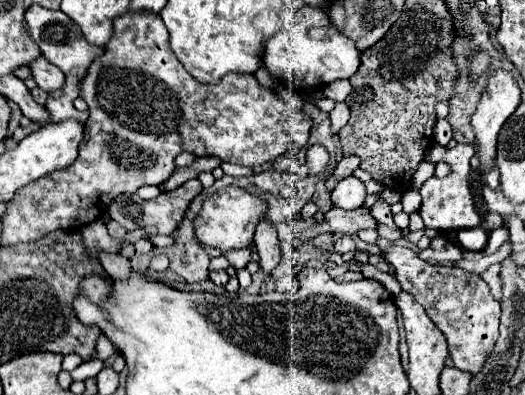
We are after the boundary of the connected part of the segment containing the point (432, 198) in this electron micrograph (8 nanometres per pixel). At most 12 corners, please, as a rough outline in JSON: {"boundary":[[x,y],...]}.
{"boundary":[[472,145],[446,149],[452,175],[422,183],[426,227],[478,227],[470,193]]}

